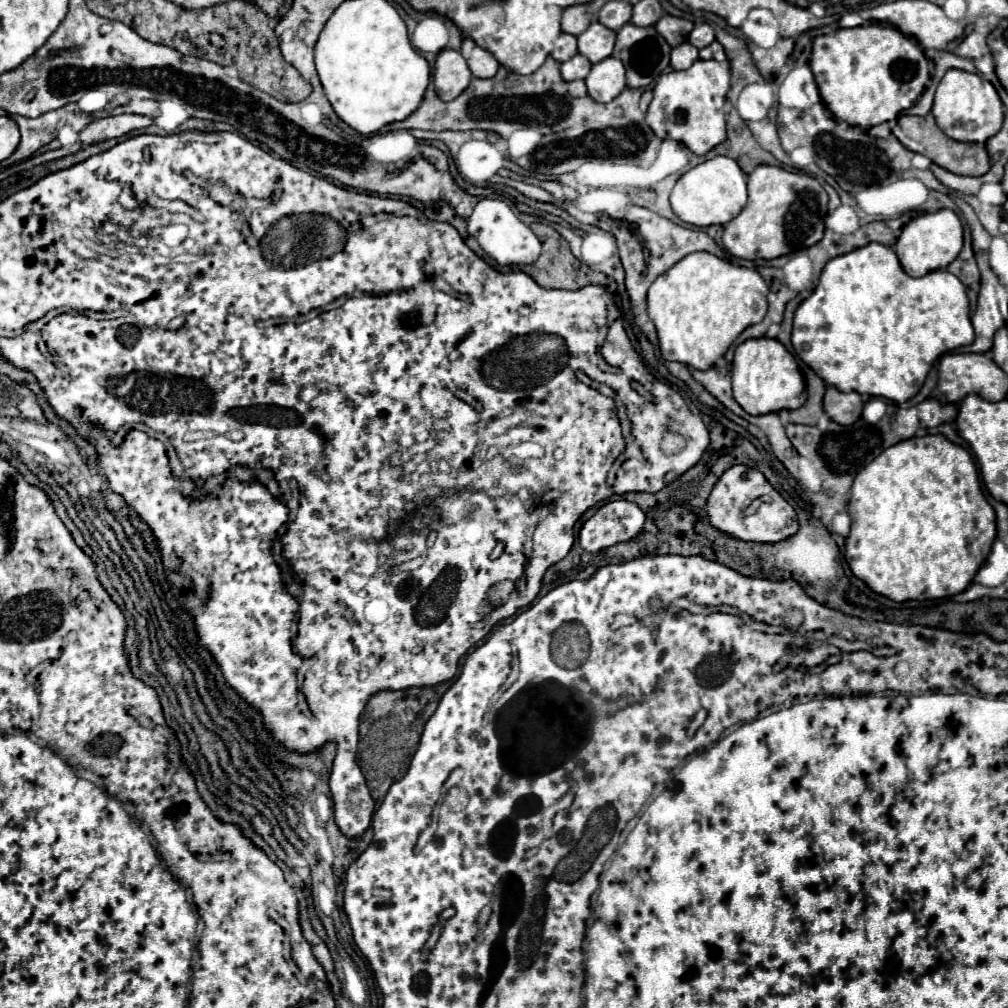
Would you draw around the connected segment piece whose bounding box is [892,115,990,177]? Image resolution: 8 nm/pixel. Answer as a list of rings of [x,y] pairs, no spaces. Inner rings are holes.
[[[902,115],[896,119],[896,127],[892,129],[892,133],[898,137],[898,141],[920,155],[926,155],[932,163],[944,167],[950,173],[956,175],[970,175],[970,177],[978,177],[988,173],[990,169],[990,159],[986,153],[986,147],[982,143],[960,143],[954,139],[948,139],[934,123],[928,123],[924,117],[910,117],[910,115]]]

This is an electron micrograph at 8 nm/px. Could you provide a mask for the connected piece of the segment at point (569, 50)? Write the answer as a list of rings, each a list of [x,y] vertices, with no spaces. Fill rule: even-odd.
[[[562,33],[556,43],[554,43],[554,51],[552,51],[552,57],[560,63],[568,61],[570,57],[574,57],[578,53],[578,47],[576,47],[576,37],[574,35],[568,35],[568,33]]]

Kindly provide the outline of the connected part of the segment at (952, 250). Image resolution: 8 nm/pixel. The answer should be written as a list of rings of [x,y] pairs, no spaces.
[[[940,209],[936,213],[924,213],[902,227],[902,233],[894,245],[900,265],[910,277],[922,277],[936,269],[946,269],[962,251],[962,225],[954,211]]]

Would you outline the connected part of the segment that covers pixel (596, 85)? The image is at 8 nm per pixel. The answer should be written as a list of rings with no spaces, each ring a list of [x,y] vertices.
[[[608,57],[608,59],[592,65],[592,71],[584,81],[588,87],[588,95],[594,101],[610,103],[626,87],[626,71],[618,59]]]

